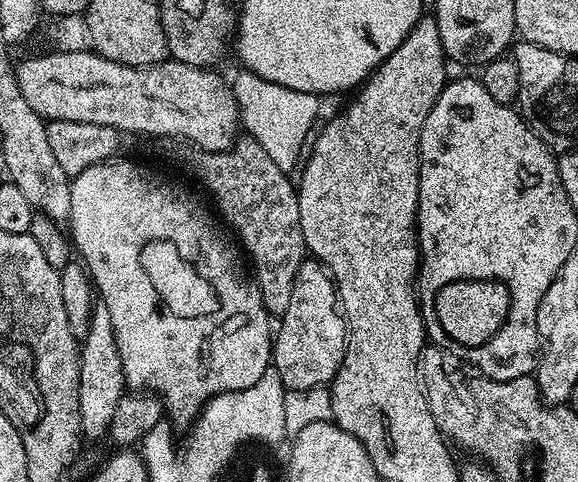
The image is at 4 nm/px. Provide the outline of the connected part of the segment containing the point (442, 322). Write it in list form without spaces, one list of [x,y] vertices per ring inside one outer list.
[[[420,264],[414,275],[416,310],[424,322],[424,338],[429,347],[445,348],[448,354],[461,356],[462,363],[474,365],[474,352],[478,352],[478,348],[486,348],[486,344],[494,344],[494,340],[506,332],[506,324],[510,324],[510,312],[514,312],[510,280],[502,280],[502,276],[454,276],[454,280],[442,280],[442,284],[430,292],[430,304],[426,304],[426,292],[422,292],[422,268],[430,272],[430,264]]]

